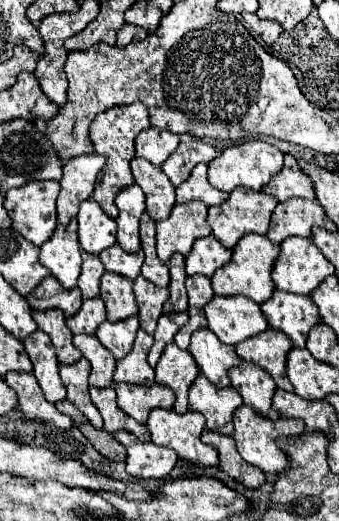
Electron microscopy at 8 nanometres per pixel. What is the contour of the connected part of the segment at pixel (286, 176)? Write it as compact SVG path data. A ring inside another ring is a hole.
M284 155L282 171L278 173L278 177L274 177L274 181L270 181L270 185L266 185L264 193L274 195L280 201L286 201L290 197L314 199L312 181L302 173L298 161L292 155Z

